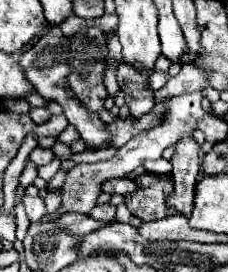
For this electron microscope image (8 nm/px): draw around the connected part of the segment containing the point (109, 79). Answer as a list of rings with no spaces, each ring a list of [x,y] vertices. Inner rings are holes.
[[[121,59],[119,63],[110,65],[104,74],[104,84],[108,90],[108,95],[114,97],[119,90],[119,86],[116,80],[116,72],[121,63],[124,61]]]

